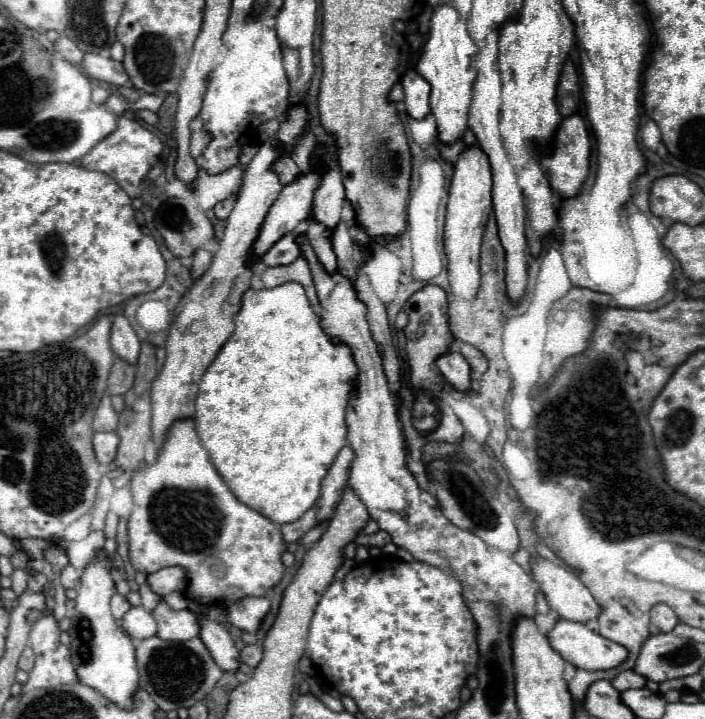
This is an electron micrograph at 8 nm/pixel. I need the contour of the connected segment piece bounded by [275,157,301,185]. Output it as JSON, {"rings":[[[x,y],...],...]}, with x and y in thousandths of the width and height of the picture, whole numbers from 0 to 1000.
{"rings":[[[404,218],[401,224],[393,224],[393,229],[390,229],[390,238],[396,241],[396,246],[399,246],[399,255],[413,255],[427,238],[421,235],[421,229],[410,221],[410,218]]]}

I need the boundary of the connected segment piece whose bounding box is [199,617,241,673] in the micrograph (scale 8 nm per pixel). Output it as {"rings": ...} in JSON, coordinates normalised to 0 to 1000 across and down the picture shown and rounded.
{"rings":[[[296,858],[288,861],[285,866],[285,892],[291,894],[291,900],[299,905],[305,922],[325,936],[333,936],[342,925],[339,919],[339,905],[328,889],[328,883],[322,880],[319,872],[313,872],[311,866],[299,864]]]}

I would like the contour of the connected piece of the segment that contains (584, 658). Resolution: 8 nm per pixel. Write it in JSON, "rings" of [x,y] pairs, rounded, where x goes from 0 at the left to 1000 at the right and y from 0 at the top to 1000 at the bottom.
{"rings":[[[793,861],[776,886],[782,900],[818,930],[870,930],[889,917],[884,897],[852,886],[818,864]]]}

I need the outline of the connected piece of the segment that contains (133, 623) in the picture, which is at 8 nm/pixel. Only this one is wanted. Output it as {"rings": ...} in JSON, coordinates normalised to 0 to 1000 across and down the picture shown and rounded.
{"rings":[[[186,844],[172,861],[172,872],[186,889],[209,889],[223,880],[220,858],[203,844]]]}

